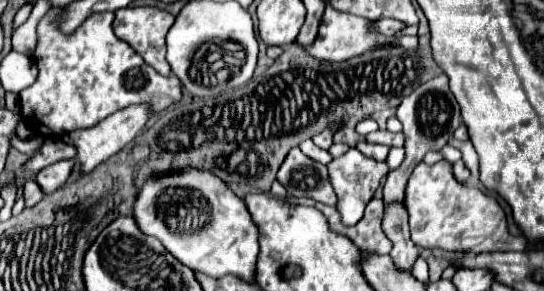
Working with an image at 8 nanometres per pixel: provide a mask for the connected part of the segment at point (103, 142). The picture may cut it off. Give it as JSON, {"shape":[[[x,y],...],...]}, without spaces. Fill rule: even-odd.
{"shape":[[[146,105],[140,107],[126,107],[122,111],[116,111],[114,115],[106,117],[102,123],[98,123],[96,127],[90,129],[78,129],[72,131],[70,135],[64,135],[62,139],[70,145],[74,145],[78,149],[78,163],[80,163],[80,173],[90,173],[96,165],[100,165],[102,161],[110,159],[114,153],[118,153],[126,143],[130,143],[138,131],[146,125],[146,121],[150,119],[150,111],[146,111]]]}

